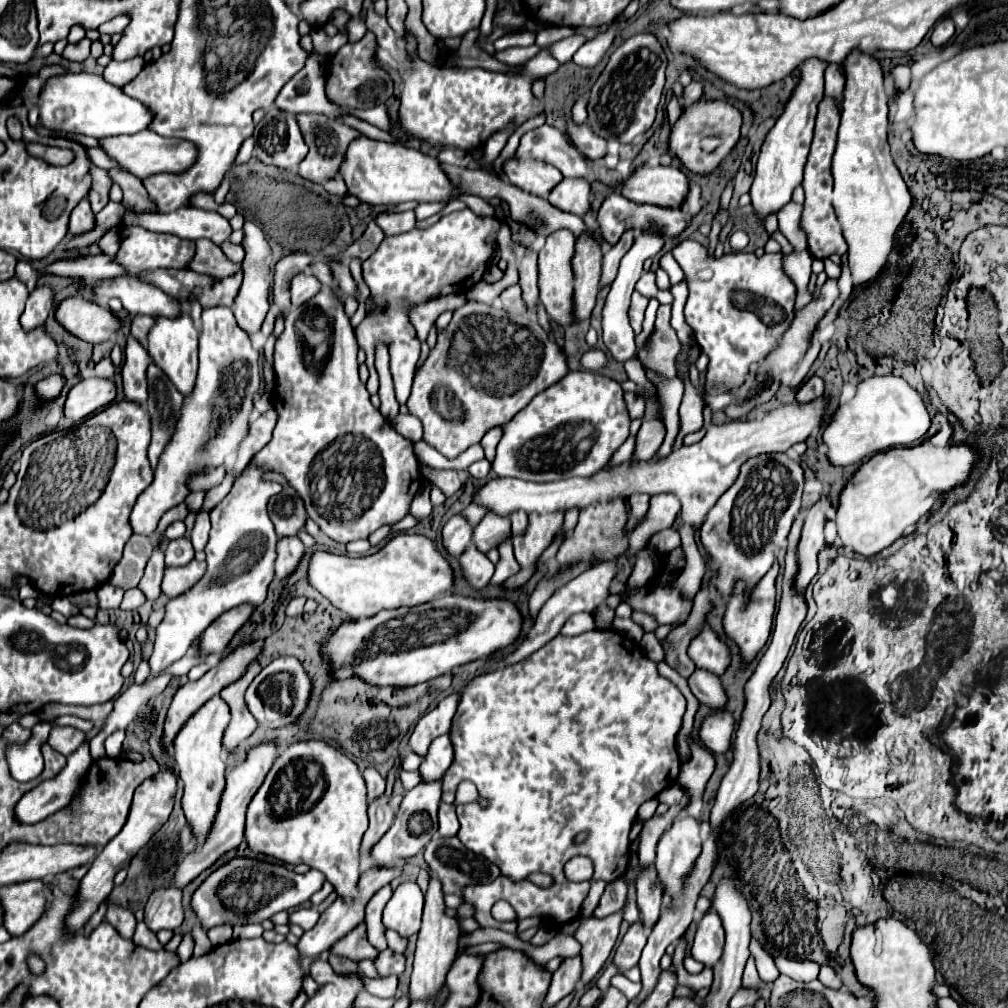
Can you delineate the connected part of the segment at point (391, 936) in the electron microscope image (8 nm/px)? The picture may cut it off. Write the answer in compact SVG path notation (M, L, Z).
M385 930L385 936L387 936L387 942L389 942L391 950L395 950L395 952L405 952L407 950L407 946L409 946L409 940L407 938L401 938L393 930Z

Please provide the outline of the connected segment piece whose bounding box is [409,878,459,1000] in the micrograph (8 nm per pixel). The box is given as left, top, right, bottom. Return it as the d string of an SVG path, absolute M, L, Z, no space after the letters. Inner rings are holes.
M429 880L429 890L425 894L425 910L423 910L423 926L419 930L417 950L415 950L415 962L413 962L413 974L411 974L411 1000L417 1000L419 996L431 996L435 994L435 988L439 984L445 984L445 976L455 960L457 954L457 938L459 938L459 922L455 918L445 916L445 904L443 904L443 892L439 880Z

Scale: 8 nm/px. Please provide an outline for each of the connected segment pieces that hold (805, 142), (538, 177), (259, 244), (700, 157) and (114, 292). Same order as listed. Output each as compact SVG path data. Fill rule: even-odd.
M807 60L801 68L801 80L785 104L783 114L777 118L775 126L768 132L761 147L757 160L757 174L751 186L751 204L755 210L755 216L759 222L765 222L769 214L779 212L783 204L791 200L791 192L795 186L801 184L803 180L803 166L809 154L809 144L813 138L813 124L815 124L815 114L817 114L817 104L823 98L823 72L827 64L821 64L821 60Z
M511 156L503 162L503 174L513 186L537 196L545 196L563 178L563 174L555 166L543 160L525 160L517 156Z
M245 222L243 226L245 230L245 238L243 238L243 248L245 248L245 260L243 260L243 284L239 288L239 294L235 298L235 318L239 322L239 326L243 330L247 330L247 334L253 334L261 328L261 322L265 320L265 314L269 312L269 294L271 294L271 246L263 234L263 230L259 226L255 226L253 222Z
M699 100L699 102L693 102L683 110L681 118L671 128L669 154L675 156L681 162L681 166L685 166L689 172L699 174L699 176L711 176L711 174L717 172L721 160L739 142L741 122L743 122L743 116L731 102L725 102L725 100ZM707 136L717 136L719 138L721 144L719 144L719 148L715 148L715 152L703 152L701 150L699 142Z
M121 276L121 280L111 280L111 282L91 282L95 286L97 298L119 298L123 308L129 314L147 314L153 318L175 318L185 312L183 304L165 294L163 290L143 284L137 278L131 276Z

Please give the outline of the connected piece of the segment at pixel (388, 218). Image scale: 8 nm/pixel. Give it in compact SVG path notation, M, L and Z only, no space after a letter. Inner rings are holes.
M413 210L381 212L381 214L377 214L375 222L379 228L383 228L385 236L397 236L397 234L405 234L415 228L415 214L413 214Z

